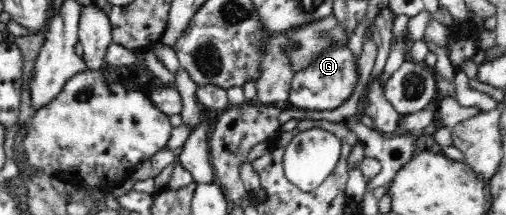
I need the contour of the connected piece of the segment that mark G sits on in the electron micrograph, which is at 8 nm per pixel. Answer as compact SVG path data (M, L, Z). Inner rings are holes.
M334 16L297 28L289 34L289 39L298 42L300 47L290 54L290 63L296 73L292 78L287 105L305 110L335 110L349 100L359 73L353 53L347 47L348 34Z

